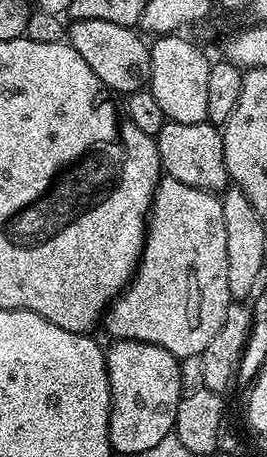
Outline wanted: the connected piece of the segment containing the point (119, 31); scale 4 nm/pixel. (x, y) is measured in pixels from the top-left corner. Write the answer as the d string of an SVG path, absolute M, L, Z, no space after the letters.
M77 18L67 26L66 41L75 49L77 56L81 56L81 60L93 68L93 76L97 76L97 80L101 80L108 91L126 96L148 85L151 77L151 47L148 39L138 29L113 24L109 20Z

